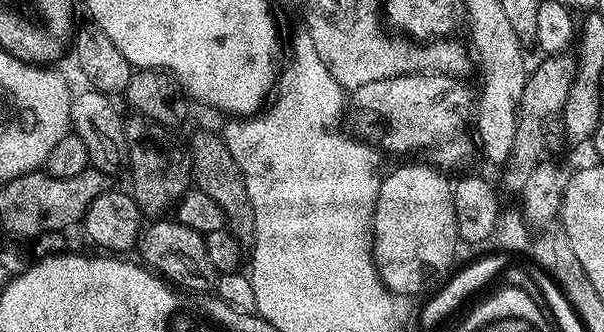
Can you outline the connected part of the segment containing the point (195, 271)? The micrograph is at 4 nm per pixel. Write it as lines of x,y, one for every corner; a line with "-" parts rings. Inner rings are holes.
170,219
151,220
143,228
136,246
137,252
142,252
141,260
167,282
175,286
183,285
186,289
195,289
195,294
198,295
209,294
217,286
220,274
216,267
212,267
212,259
208,259
205,236
177,219
166,220

